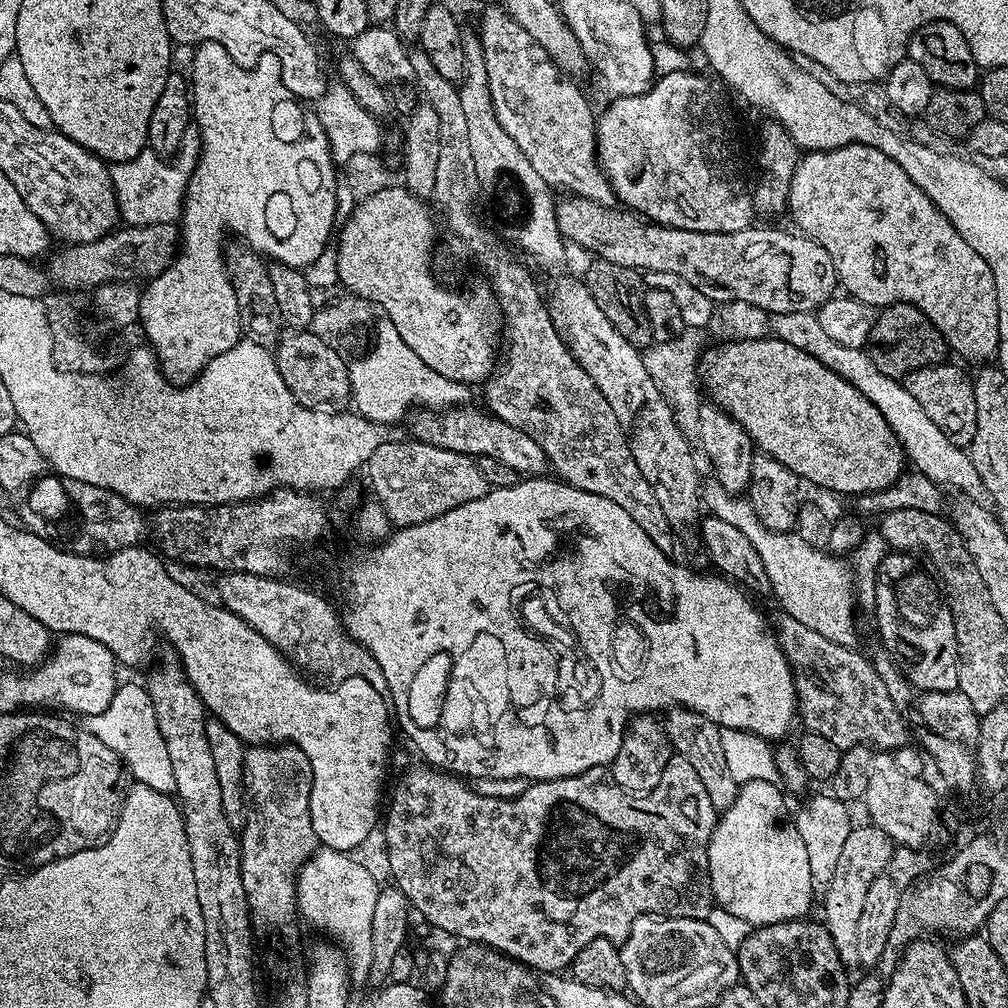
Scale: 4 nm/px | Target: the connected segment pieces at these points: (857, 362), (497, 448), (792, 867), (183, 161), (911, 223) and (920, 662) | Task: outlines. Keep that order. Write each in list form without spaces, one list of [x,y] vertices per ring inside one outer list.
[[[795,312],[794,314],[775,314],[771,317],[771,335],[777,340],[786,342],[790,346],[798,346],[810,358],[818,358],[822,366],[834,370],[858,394],[863,394],[865,398],[870,398],[874,406],[878,408],[878,414],[886,418],[890,430],[898,438],[898,442],[904,447],[904,455],[907,463],[917,472],[921,472],[926,478],[932,479],[940,488],[949,490],[953,488],[956,492],[961,492],[961,497],[969,500],[980,500],[985,495],[984,483],[974,466],[971,455],[965,449],[958,447],[938,426],[934,426],[933,420],[927,416],[926,410],[918,406],[914,394],[910,394],[908,387],[897,377],[890,374],[882,374],[878,366],[874,366],[872,359],[868,357],[864,348],[854,346],[842,346],[842,342],[834,342],[826,330],[822,330],[822,322],[818,322],[816,312]]]
[[[444,406],[439,410],[413,411],[410,416],[411,435],[424,444],[438,446],[442,450],[454,450],[458,454],[466,454],[473,458],[481,456],[498,458],[498,462],[514,466],[514,470],[524,478],[536,478],[549,471],[550,465],[542,446],[538,446],[538,442],[530,438],[530,434],[510,426],[510,422],[499,420],[483,407],[480,407],[481,409],[472,407]]]
[[[750,782],[739,785],[734,802],[719,813],[716,829],[708,847],[708,873],[713,901],[734,918],[742,918],[750,926],[777,924],[783,920],[807,917],[812,908],[812,856],[806,854],[806,842],[798,834],[795,823],[784,817],[784,796],[776,784]]]
[[[189,122],[182,138],[182,146],[173,160],[145,150],[133,160],[112,164],[110,175],[119,219],[130,228],[176,224],[184,215],[184,195],[188,189],[188,177],[194,174],[199,157],[200,134],[195,123]]]
[[[847,144],[831,148],[829,152],[805,151],[792,175],[787,211],[792,212],[792,220],[796,223],[793,225],[817,240],[826,254],[830,254],[839,287],[852,299],[861,300],[877,310],[889,304],[912,304],[938,326],[955,355],[957,352],[968,360],[984,360],[980,362],[997,359],[1000,351],[998,294],[986,258],[954,230],[952,223],[936,209],[936,203],[913,182],[902,166],[898,166],[898,162],[894,162],[894,158],[886,158],[882,150],[865,144]]]
[[[892,550],[880,564],[875,576],[876,588],[876,628],[884,639],[883,647],[895,660],[904,677],[921,692],[955,692],[959,689],[958,642],[954,630],[954,618],[948,608],[948,602],[942,595],[942,589],[927,567],[920,568],[921,561],[915,555],[903,550]]]

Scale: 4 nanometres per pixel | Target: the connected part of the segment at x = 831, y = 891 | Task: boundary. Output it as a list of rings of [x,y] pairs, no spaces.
[[[875,826],[868,828],[853,827],[850,838],[842,845],[842,855],[838,857],[838,866],[834,869],[834,878],[823,889],[824,892],[824,917],[822,923],[827,928],[830,938],[834,938],[834,946],[840,955],[840,961],[846,966],[860,964],[858,958],[858,914],[862,914],[862,906],[866,902],[866,890],[870,890],[870,882],[874,882],[876,876],[885,875],[888,863],[892,860],[894,845],[892,840],[884,831]]]

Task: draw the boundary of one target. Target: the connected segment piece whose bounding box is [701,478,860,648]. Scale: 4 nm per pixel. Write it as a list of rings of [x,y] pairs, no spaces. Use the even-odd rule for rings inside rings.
[[[715,478],[703,483],[701,501],[711,515],[737,527],[749,539],[762,560],[767,578],[770,579],[771,595],[776,596],[783,612],[798,618],[802,626],[818,630],[822,638],[838,642],[838,646],[856,648],[859,645],[860,636],[856,633],[856,600],[846,582],[846,572],[836,557],[828,556],[829,553],[821,548],[810,546],[794,530],[770,530],[762,524],[750,500],[729,492]]]

